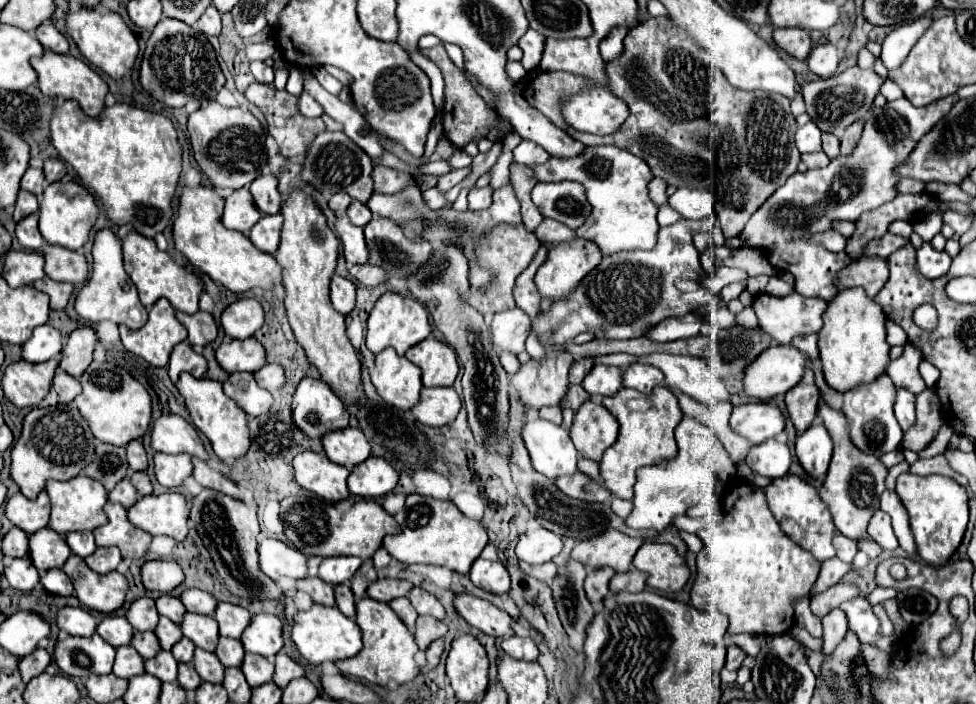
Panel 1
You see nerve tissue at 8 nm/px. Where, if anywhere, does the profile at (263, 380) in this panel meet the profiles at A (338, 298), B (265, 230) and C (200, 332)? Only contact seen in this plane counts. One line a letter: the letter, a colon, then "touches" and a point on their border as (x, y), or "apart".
A: apart
B: apart
C: apart

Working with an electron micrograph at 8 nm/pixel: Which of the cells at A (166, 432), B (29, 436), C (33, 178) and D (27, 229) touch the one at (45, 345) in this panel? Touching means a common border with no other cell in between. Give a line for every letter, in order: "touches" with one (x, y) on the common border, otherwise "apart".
A: apart
B: apart
C: apart
D: apart

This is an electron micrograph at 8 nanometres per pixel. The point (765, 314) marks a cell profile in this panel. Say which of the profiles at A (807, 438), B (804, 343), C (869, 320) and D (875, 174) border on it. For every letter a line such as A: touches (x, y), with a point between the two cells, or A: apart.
A: apart
B: touches (801, 335)
C: touches (822, 317)
D: touches (810, 296)

